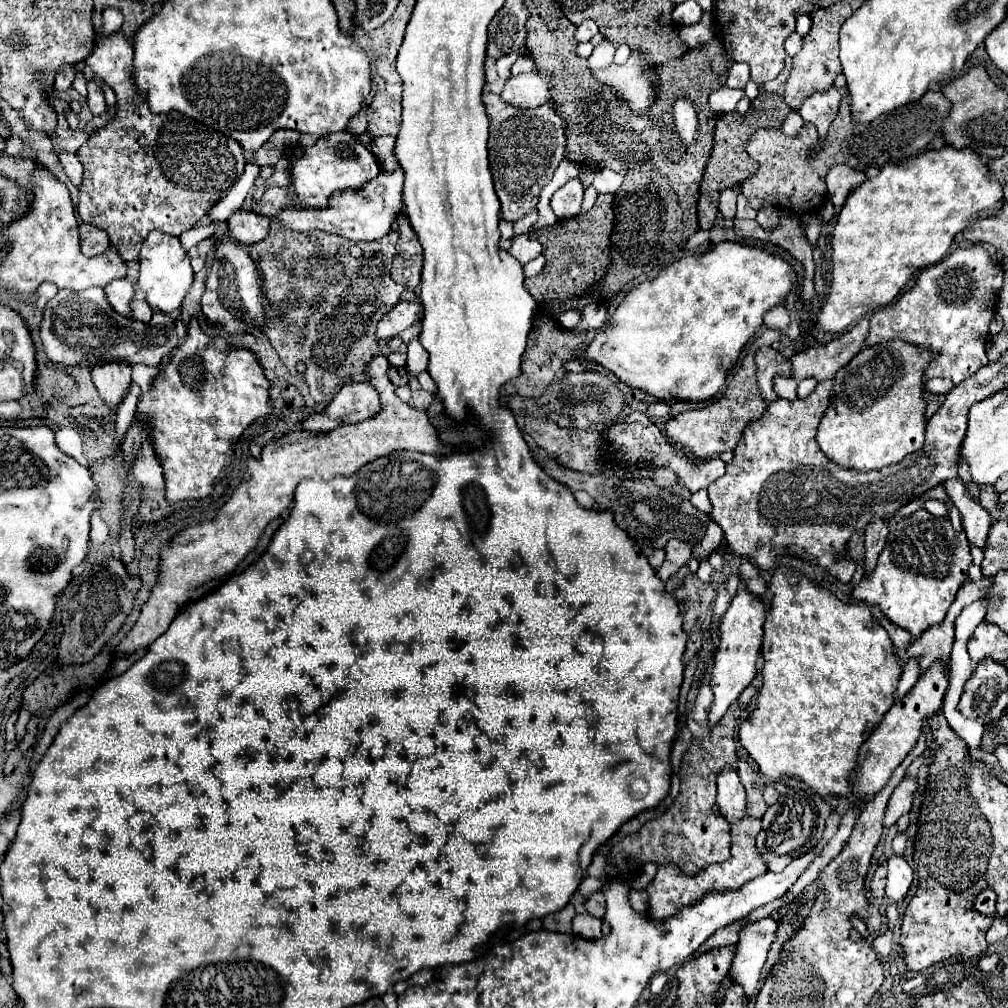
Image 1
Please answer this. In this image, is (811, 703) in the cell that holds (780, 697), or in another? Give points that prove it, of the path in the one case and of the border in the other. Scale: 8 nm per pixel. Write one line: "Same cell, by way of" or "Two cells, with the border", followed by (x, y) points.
Same cell, by way of (782, 699), (797, 698)

